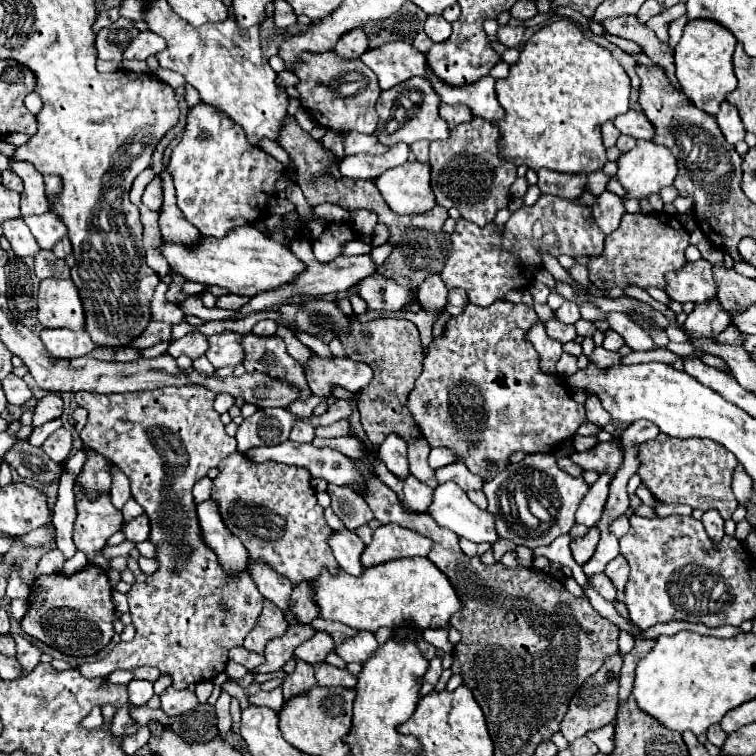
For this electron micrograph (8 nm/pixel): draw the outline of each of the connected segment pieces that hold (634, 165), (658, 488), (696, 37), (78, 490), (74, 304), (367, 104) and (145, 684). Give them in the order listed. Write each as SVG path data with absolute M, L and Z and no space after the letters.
M637 141L637 147L617 159L617 181L625 187L623 199L647 199L669 187L677 177L677 161L669 149L653 141Z
M659 433L653 441L645 441L639 445L639 463L641 465L637 475L641 477L641 483L661 503L685 503L701 511L715 509L725 521L731 519L733 511L737 509L737 499L731 491L731 483L733 471L737 469L739 461L715 441L679 441L675 437Z
M689 21L685 25L683 37L673 49L673 61L675 61L675 77L679 79L681 89L687 93L687 97L709 115L715 115L721 107L721 103L727 99L731 91L737 87L737 77L733 73L733 51L735 51L737 39L733 33L719 23L713 21Z
M79 483L73 487L75 493L75 525L73 525L73 543L79 551L93 559L99 549L105 547L107 539L117 533L123 525L123 515L113 507L109 493L99 493L91 497Z
M71 279L41 281L37 317L45 329L85 331L83 303Z
M303 51L293 71L299 75L299 99L301 107L325 129L333 131L359 131L371 135L377 127L375 103L379 99L381 87L375 73L359 59L343 59L333 51L309 53Z
M131 681L129 697L133 705L145 705L153 697L153 683L151 681Z

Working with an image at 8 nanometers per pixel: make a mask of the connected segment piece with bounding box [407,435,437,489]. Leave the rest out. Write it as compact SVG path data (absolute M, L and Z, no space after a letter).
M415 437L411 441L407 441L407 457L409 457L409 471L423 483L427 483L429 487L437 487L437 481L433 481L433 469L427 465L427 455L429 455L431 447L427 443L427 439Z

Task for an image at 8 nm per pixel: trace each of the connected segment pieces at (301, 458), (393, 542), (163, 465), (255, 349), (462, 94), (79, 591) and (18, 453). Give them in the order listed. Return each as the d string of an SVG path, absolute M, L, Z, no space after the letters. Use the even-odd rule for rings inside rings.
M285 441L275 447L247 451L245 455L251 457L251 461L255 461L255 463L263 463L263 461L273 459L279 463L305 467L313 477L323 477L327 483L347 485L353 489L363 487L363 477L359 477L359 469L353 467L349 457L345 457L343 453L329 449L329 447L319 449L311 443L303 445L303 443Z
M381 525L373 531L373 541L365 547L361 563L363 567L375 567L399 557L415 557L429 555L433 541L427 537L403 529L399 525Z
M181 385L181 387L161 387L153 391L135 393L75 393L79 407L89 411L87 425L81 431L81 439L87 447L95 449L109 461L113 461L129 479L131 495L143 507L151 523L149 541L155 545L155 559L159 569L151 573L143 583L133 583L129 597L135 637L129 643L115 645L107 657L79 665L83 677L107 677L115 669L135 669L139 665L151 665L173 679L175 689L187 689L191 683L211 681L225 671L227 653L231 647L243 645L247 633L259 621L265 597L259 593L249 571L227 573L219 563L215 551L203 541L197 505L191 495L193 485L207 477L211 467L217 467L229 453L237 449L235 437L225 433L221 415L213 409L215 393L203 385Z
M253 333L245 335L243 337L243 347L247 349L245 353L245 369L247 373L263 373L263 375L269 375L273 379L279 379L279 381L287 381L289 385L295 385L299 389L299 401L307 401L311 397L311 389L305 381L305 369L303 365L299 365L285 349L285 343L281 337L255 337Z
M427 69L427 77L431 79L443 103L467 105L473 117L481 117L485 121L499 121L503 117L503 107L495 97L493 77L483 77L483 81L477 81L475 85L467 85L467 89L447 89L447 85L439 85L439 81L431 77L429 69Z
M89 563L73 575L51 573L35 577L33 585L39 593L29 599L29 609L21 621L21 629L33 639L71 657L89 657L101 651L115 635L115 605L111 599L113 587L105 569Z
M17 439L17 443L5 453L5 461L21 477L37 481L53 481L65 471L65 467L51 461L41 447L29 445L29 439Z

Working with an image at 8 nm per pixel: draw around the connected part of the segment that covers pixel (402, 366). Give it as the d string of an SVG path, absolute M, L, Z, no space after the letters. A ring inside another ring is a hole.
M355 319L353 327L351 327L351 333L353 335L341 337L341 343L343 343L349 359L363 361L375 371L375 377L373 377L371 385L367 385L367 389L361 389L361 393L359 393L361 425L363 425L369 441L379 445L379 443L385 441L385 437L389 433L399 433L399 435L403 435L405 441L407 441L407 437L415 437L415 433L419 433L419 429L417 429L417 425L415 425L415 421L413 421L413 417L411 417L411 413L405 405L407 405L407 395L411 393L413 383L419 377L419 371L421 371L421 365L423 365L421 339L419 339L417 325L407 321L407 319L373 319L373 321L367 321L367 323L361 323L361 321Z

